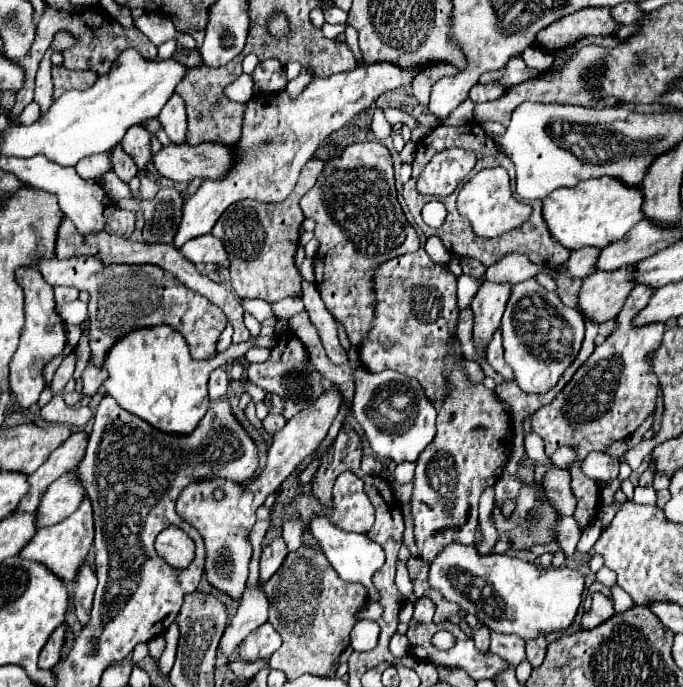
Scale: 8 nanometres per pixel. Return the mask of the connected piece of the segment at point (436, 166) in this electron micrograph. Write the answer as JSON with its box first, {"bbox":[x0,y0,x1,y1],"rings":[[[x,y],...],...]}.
{"bbox":[418,148,476,197],"rings":[[[459,148],[445,149],[438,153],[422,171],[418,179],[418,191],[448,197],[458,187],[476,164],[476,154]]]}

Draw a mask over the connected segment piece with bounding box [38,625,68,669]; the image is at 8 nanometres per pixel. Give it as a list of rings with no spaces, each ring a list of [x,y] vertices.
[[[60,625],[58,629],[54,629],[54,635],[50,635],[48,643],[44,645],[40,659],[38,659],[38,667],[42,669],[52,669],[60,657],[62,657],[62,645],[64,645],[64,637],[66,637],[66,625]]]

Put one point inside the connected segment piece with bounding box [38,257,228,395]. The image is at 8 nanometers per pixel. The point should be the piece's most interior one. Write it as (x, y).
(122, 297)

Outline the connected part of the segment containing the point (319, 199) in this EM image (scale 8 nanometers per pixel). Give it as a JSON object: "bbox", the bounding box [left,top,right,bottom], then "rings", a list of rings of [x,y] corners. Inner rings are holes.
{"bbox":[300,141,420,345],"rings":[[[364,141],[364,143],[352,143],[350,147],[344,149],[344,153],[340,157],[324,157],[326,159],[326,165],[324,165],[324,171],[322,175],[318,177],[318,185],[314,185],[300,201],[300,207],[304,211],[306,217],[312,217],[316,221],[316,227],[314,227],[314,235],[316,239],[320,241],[320,247],[314,255],[314,275],[316,275],[316,287],[322,295],[322,301],[326,305],[326,309],[346,327],[346,335],[350,339],[352,345],[360,345],[362,343],[362,337],[366,337],[366,333],[370,333],[370,325],[374,321],[374,269],[398,255],[406,255],[406,253],[414,253],[418,251],[420,247],[420,241],[418,241],[418,233],[416,229],[406,221],[404,213],[402,213],[402,207],[398,203],[398,197],[396,197],[396,187],[394,187],[394,169],[392,169],[392,155],[390,151],[382,145],[382,143],[376,143],[376,141]]]}

